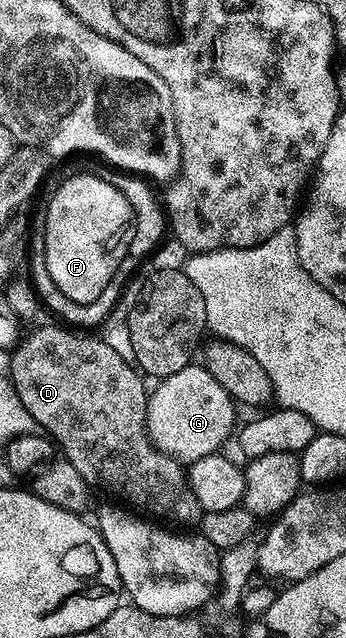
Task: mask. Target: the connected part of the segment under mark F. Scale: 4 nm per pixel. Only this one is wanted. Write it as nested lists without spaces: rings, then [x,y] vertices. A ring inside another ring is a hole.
[[[96,173],[76,174],[68,178],[52,194],[44,214],[46,268],[58,288],[86,305],[98,300],[111,278],[121,273],[124,258],[129,257],[130,240],[134,240],[136,221],[130,200]]]

